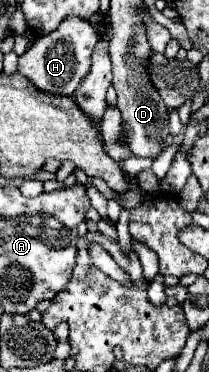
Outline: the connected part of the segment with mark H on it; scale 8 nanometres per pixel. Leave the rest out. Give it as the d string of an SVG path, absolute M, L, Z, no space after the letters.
M77 16L65 18L57 30L43 34L35 40L35 44L19 56L19 72L27 76L37 88L51 94L67 94L71 96L85 74L89 72L89 56L97 44L97 32L89 20L81 20Z

